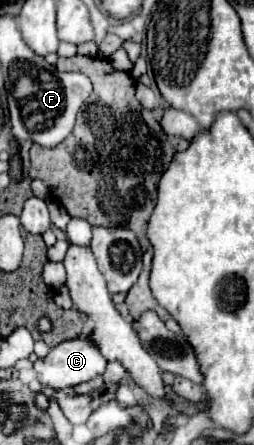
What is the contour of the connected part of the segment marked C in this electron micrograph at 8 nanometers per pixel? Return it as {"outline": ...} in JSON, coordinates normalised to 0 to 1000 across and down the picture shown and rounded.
{"outline":[[[291,760],[236,769],[173,809],[142,809],[134,831],[165,867],[228,876],[409,840],[417,809],[339,760]]]}

